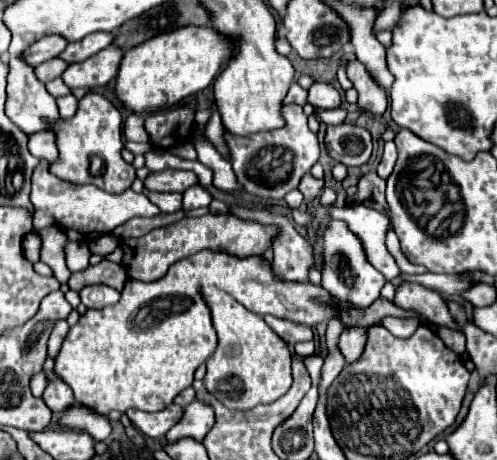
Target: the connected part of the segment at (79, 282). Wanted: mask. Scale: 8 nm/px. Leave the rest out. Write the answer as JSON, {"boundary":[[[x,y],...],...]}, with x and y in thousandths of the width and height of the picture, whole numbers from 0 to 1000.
{"boundary":[[[207,563],[199,576],[187,576],[187,580],[175,580],[171,589],[147,593],[143,607],[135,611],[135,620],[147,633],[163,633],[175,620],[207,615],[207,620],[219,620],[235,633],[247,633],[252,611],[256,611],[256,593],[252,593],[247,576],[235,576],[235,572]]]}

